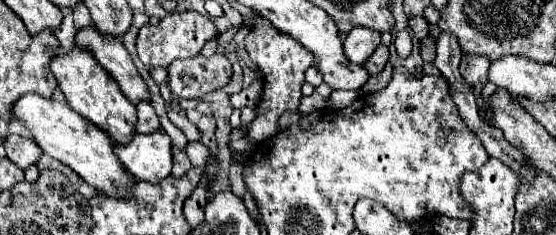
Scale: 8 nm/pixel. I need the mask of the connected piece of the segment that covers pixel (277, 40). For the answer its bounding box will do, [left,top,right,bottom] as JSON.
[245,16,313,142]

